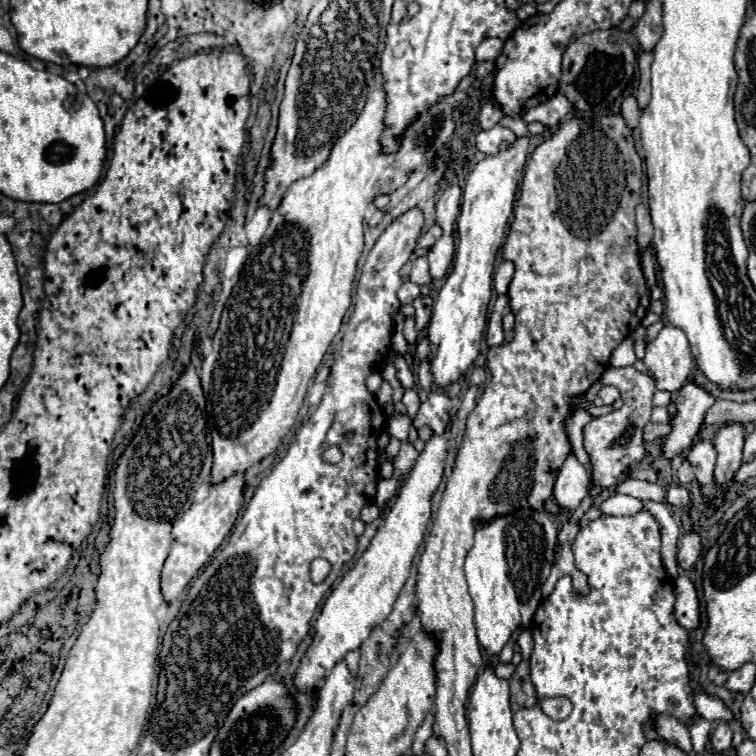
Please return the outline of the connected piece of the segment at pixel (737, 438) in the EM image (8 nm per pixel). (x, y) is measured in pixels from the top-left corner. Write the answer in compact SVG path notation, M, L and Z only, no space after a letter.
M740 423L724 425L718 429L714 439L714 447L718 451L714 481L718 487L734 481L740 465L742 465L742 447L744 447L744 427Z

